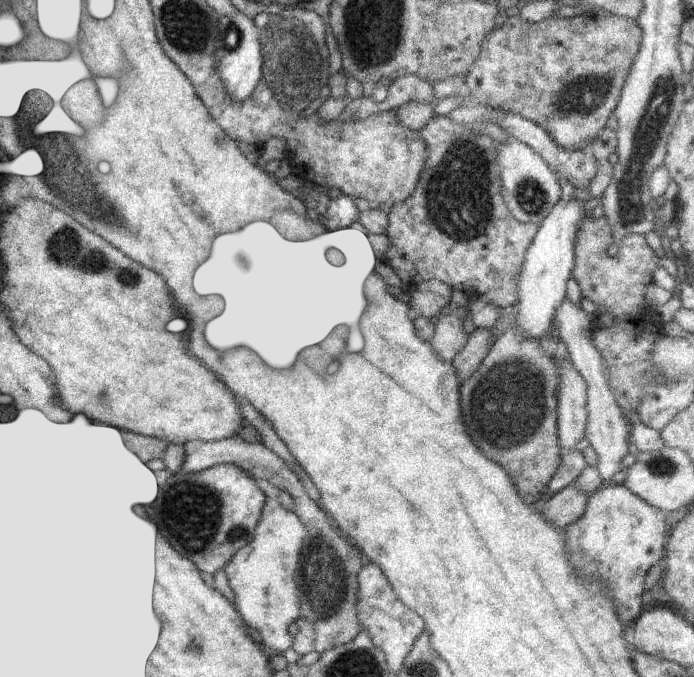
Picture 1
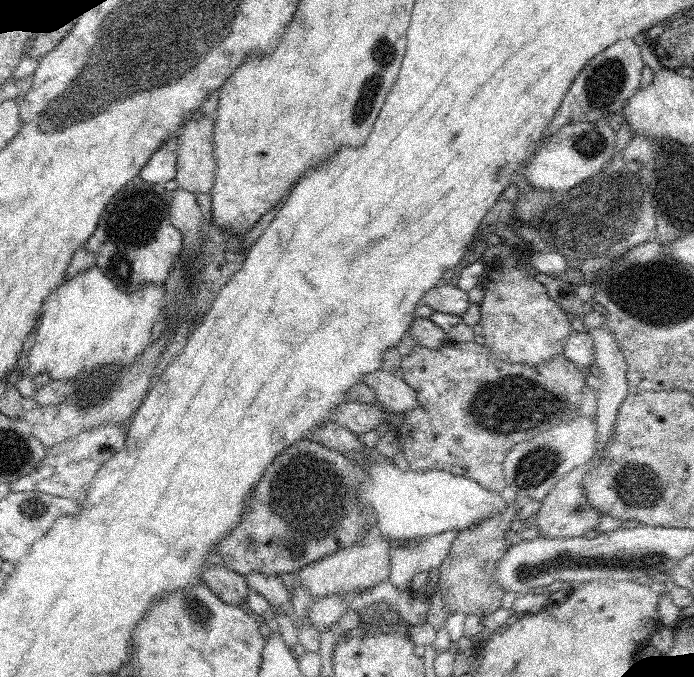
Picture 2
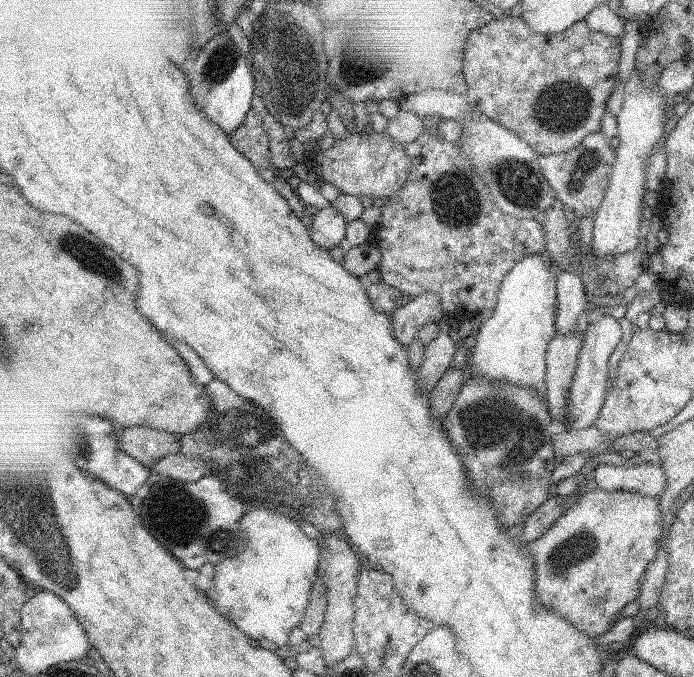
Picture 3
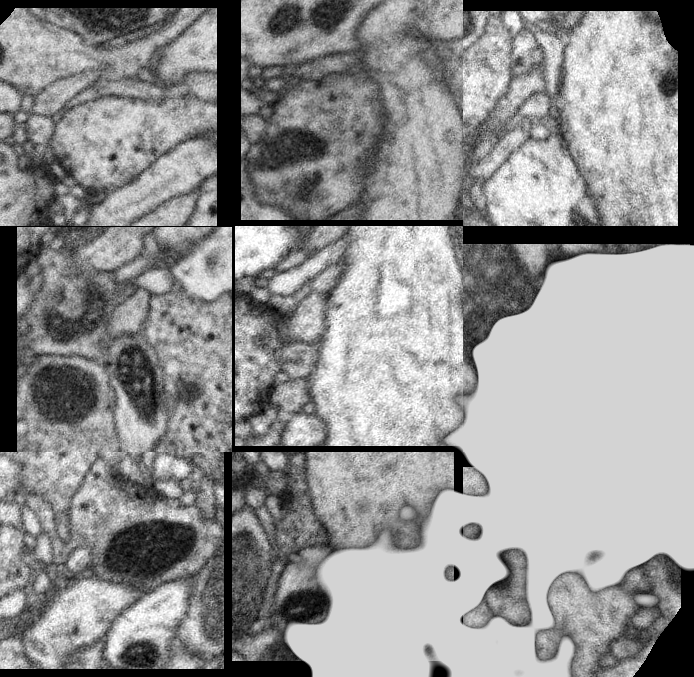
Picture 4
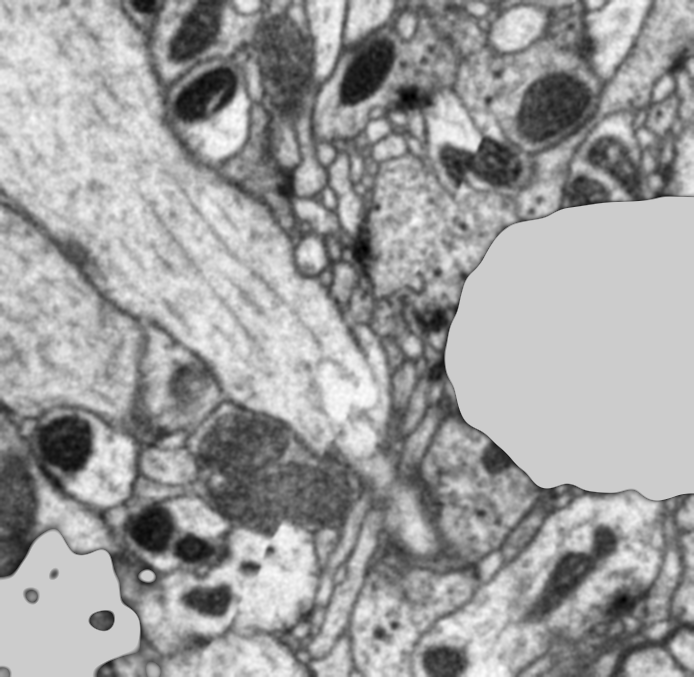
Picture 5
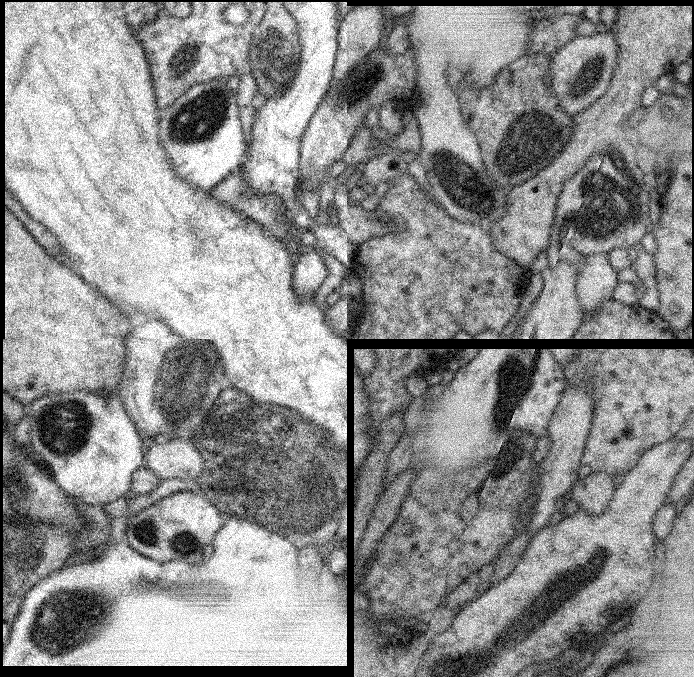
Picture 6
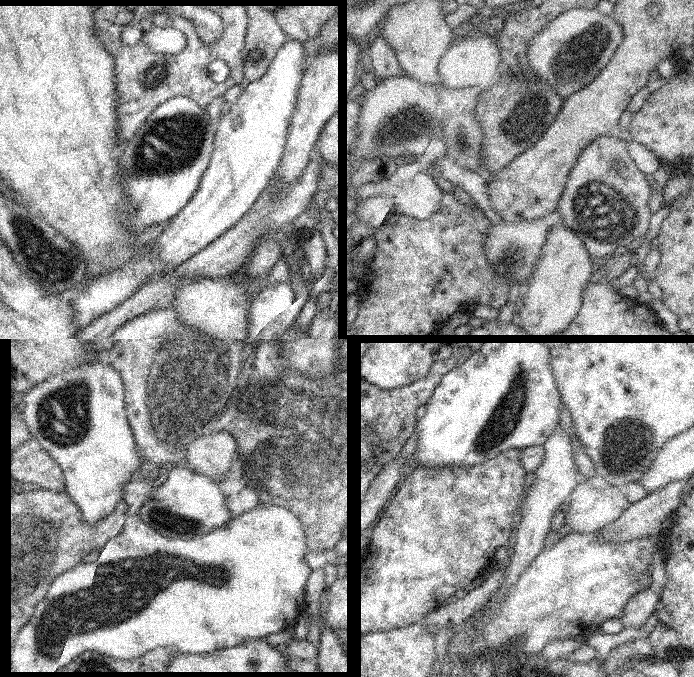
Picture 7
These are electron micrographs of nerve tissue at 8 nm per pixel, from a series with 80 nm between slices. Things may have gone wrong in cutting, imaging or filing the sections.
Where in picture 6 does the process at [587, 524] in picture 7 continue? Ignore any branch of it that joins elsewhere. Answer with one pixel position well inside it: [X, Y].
[593, 493]

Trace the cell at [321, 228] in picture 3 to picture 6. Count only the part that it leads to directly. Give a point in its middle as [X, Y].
[310, 271]

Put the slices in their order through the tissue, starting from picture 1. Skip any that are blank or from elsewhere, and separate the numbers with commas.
1, 2, 3, 4, 5, 6, 7

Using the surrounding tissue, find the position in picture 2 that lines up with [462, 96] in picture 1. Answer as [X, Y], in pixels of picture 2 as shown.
[622, 391]

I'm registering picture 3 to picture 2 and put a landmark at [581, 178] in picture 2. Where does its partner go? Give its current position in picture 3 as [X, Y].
[251, 67]

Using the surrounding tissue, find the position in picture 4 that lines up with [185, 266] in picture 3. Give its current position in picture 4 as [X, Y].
[438, 471]

